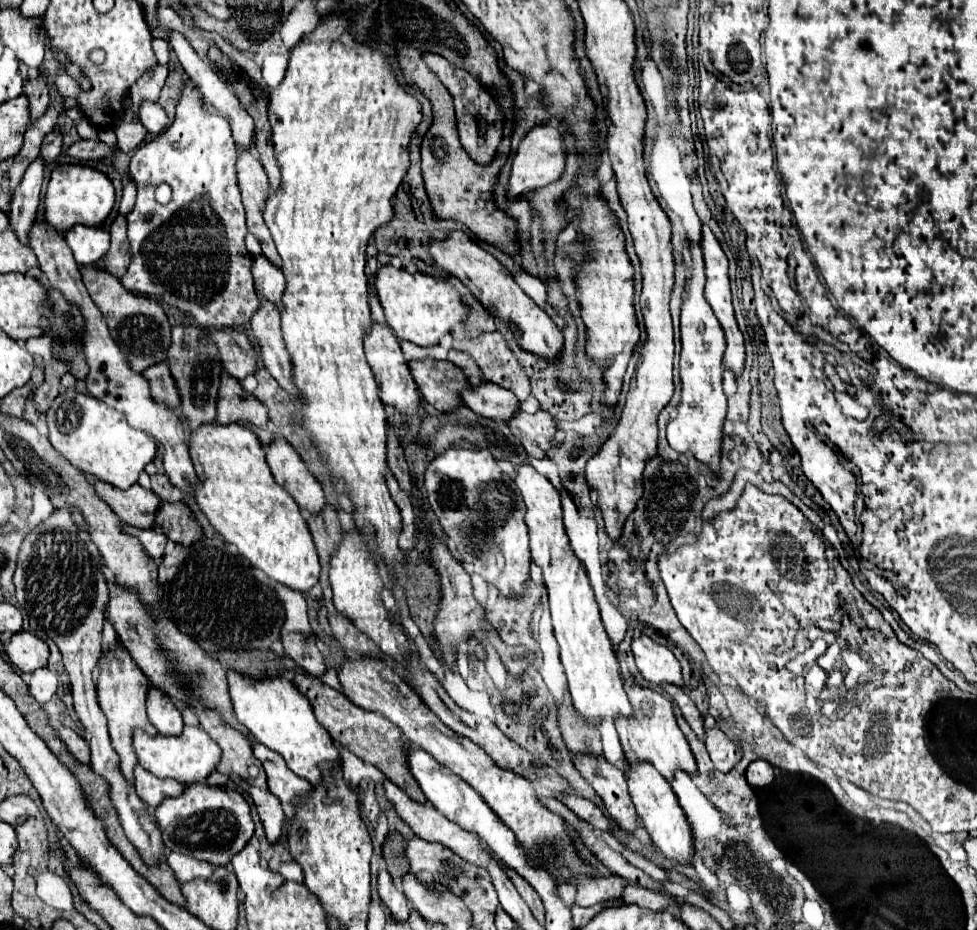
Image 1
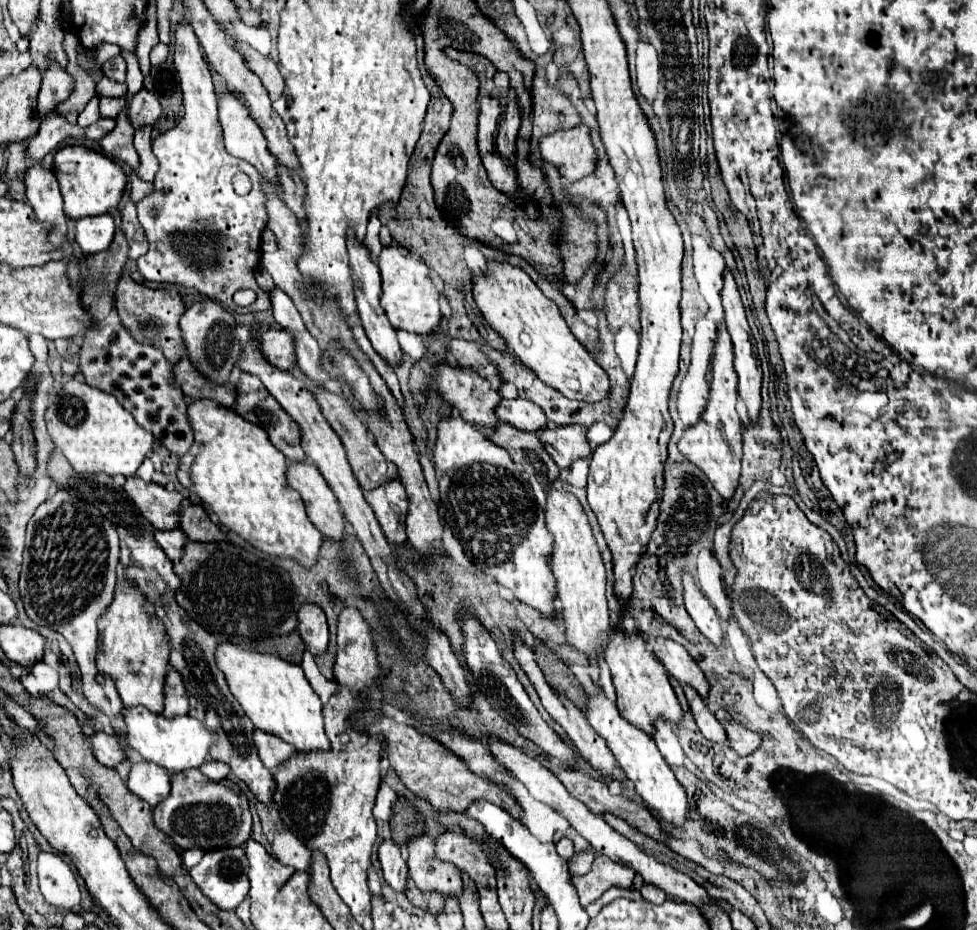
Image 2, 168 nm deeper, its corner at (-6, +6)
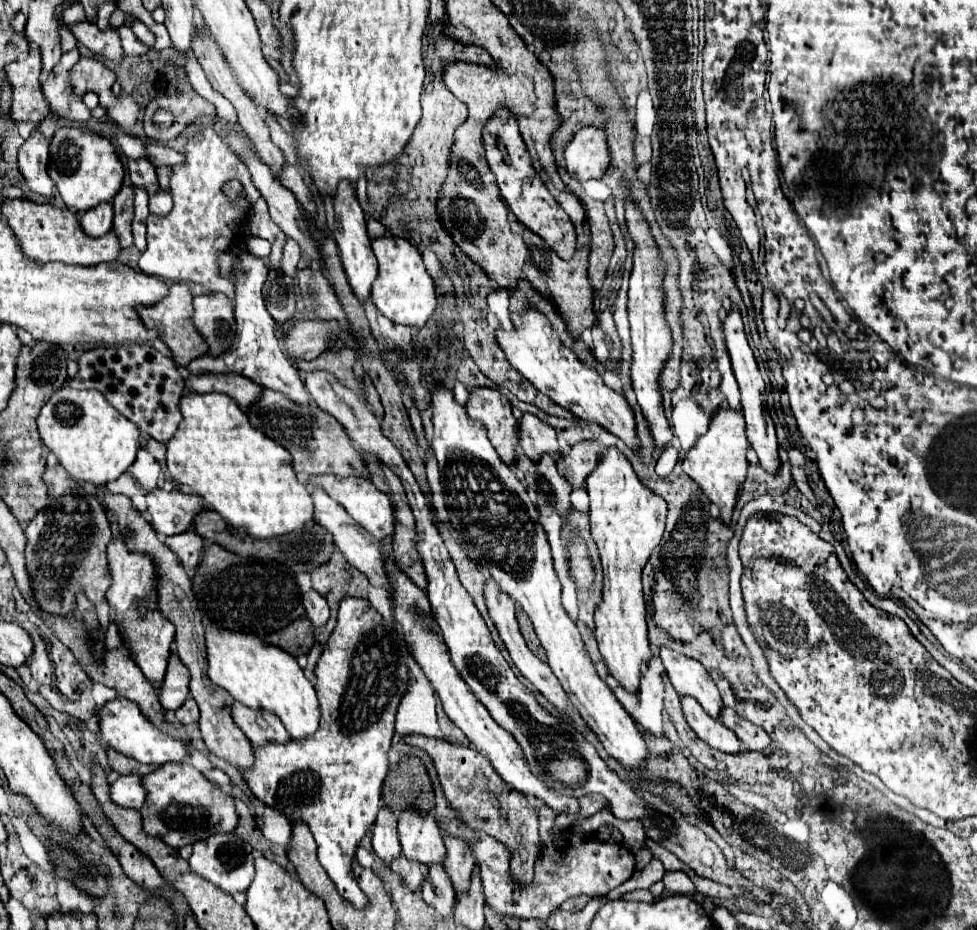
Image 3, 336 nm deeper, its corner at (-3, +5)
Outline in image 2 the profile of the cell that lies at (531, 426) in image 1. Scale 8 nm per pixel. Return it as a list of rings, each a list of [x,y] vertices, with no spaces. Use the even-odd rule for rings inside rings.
[[[559,426],[555,430],[543,428],[537,432],[545,450],[559,468],[569,468],[573,460],[589,454],[587,428],[583,426]]]

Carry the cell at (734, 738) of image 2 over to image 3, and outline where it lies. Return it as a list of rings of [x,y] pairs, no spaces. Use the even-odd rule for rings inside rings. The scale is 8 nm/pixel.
[[[728,707],[722,709],[720,717],[722,717],[724,725],[728,725],[728,729],[732,729],[736,733],[736,737],[740,739],[744,749],[760,751],[760,749],[766,749],[770,745],[768,733],[760,725],[754,725],[748,719],[740,717],[734,709],[728,709]]]

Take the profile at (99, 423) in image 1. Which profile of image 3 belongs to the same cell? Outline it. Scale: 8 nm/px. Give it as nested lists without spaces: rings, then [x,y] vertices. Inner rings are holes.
[[[58,389],[40,409],[36,421],[42,443],[58,457],[62,467],[76,481],[106,485],[108,481],[118,479],[134,463],[140,447],[140,429],[94,389]]]

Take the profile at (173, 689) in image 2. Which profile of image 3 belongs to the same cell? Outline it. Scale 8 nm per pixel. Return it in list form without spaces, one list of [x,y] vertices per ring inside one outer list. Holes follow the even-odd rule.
[[[172,651],[168,659],[170,659],[168,669],[166,669],[164,681],[160,685],[158,697],[160,697],[160,703],[166,711],[176,711],[178,707],[182,707],[182,703],[188,697],[190,675],[188,675],[188,669],[182,665],[176,651]]]

